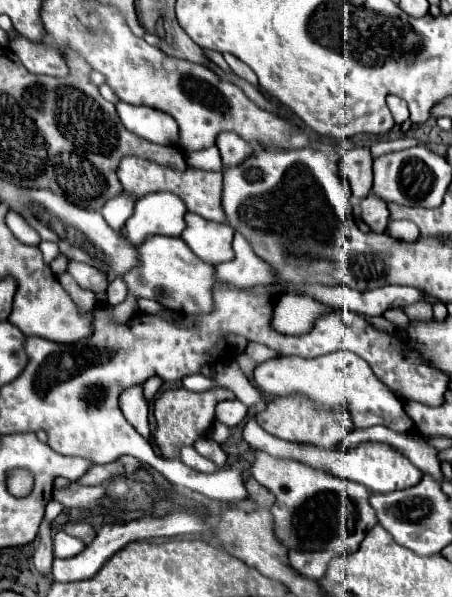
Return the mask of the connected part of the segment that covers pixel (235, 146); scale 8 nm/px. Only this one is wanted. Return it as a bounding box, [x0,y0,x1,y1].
[216,131,252,167]

